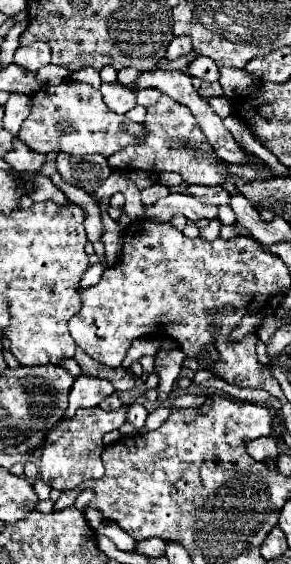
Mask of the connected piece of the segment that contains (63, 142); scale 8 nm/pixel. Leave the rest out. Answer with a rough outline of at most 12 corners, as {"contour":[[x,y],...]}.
{"contour":[[66,80],[32,94],[18,138],[38,154],[142,144],[142,124]]}

